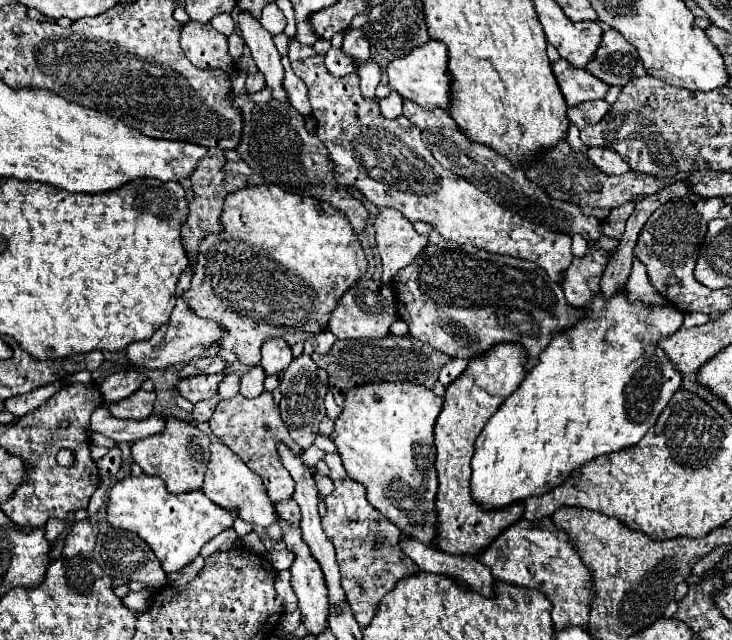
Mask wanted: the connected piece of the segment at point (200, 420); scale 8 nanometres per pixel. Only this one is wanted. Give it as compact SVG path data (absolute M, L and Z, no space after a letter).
M217 394L211 399L199 401L193 409L193 423L203 425L203 423L209 421L219 401L221 401L221 398Z

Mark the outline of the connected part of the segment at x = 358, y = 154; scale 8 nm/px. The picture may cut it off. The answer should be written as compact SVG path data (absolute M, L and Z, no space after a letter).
M313 55L303 61L293 63L293 71L299 79L305 81L309 89L309 103L311 103L312 116L317 121L317 137L325 143L329 151L329 159L335 163L335 181L339 185L345 185L349 189L357 189L363 193L363 197L377 205L389 205L393 209L399 209L409 221L425 221L433 225L435 231L441 233L445 241L455 241L459 245L469 243L473 247L481 247L499 255L511 255L535 261L541 265L551 279L561 281L561 273L571 263L571 237L565 233L555 233L549 229L543 229L541 225L535 225L527 219L521 219L521 215L503 209L499 203L495 203L487 193L479 191L469 181L457 177L449 169L443 169L431 157L431 151L419 137L419 129L415 129L403 115L397 119L385 119L379 113L377 101L363 101L359 93L359 75L343 75L343 77L331 77L323 65L323 55Z

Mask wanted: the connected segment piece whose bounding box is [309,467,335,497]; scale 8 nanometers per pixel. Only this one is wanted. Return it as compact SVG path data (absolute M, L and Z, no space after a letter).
M309 467L309 471L311 471L311 475L313 475L315 483L317 483L319 495L321 495L321 497L327 497L327 495L331 495L331 493L333 493L333 489L335 489L335 485L333 485L331 477L323 477L323 475L319 475L317 467Z

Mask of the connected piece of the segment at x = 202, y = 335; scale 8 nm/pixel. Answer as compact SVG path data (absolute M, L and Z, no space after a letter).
M190 265L181 273L175 293L177 301L169 323L165 323L151 339L137 341L127 347L127 357L131 359L131 363L135 363L139 367L147 367L147 369L165 369L165 367L171 367L177 363L187 363L187 361L199 357L205 347L211 347L215 343L215 337L219 337L219 333L215 333L215 325L211 325L211 321L203 321L203 319L197 319L195 315L191 315L187 305L181 299L183 292L190 287L193 275L194 268Z

